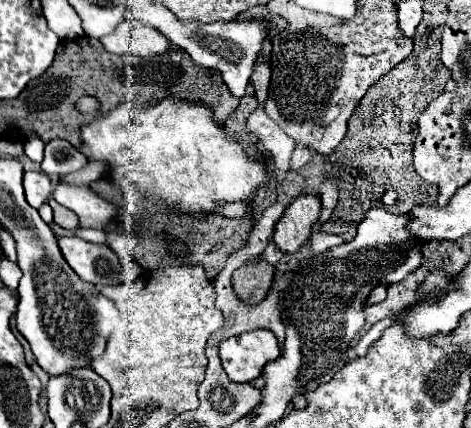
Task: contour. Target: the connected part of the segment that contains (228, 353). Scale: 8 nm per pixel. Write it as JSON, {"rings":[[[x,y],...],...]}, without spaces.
{"rings":[[[252,330],[220,344],[220,360],[232,382],[252,382],[266,362],[276,360],[280,348],[270,330]]]}

